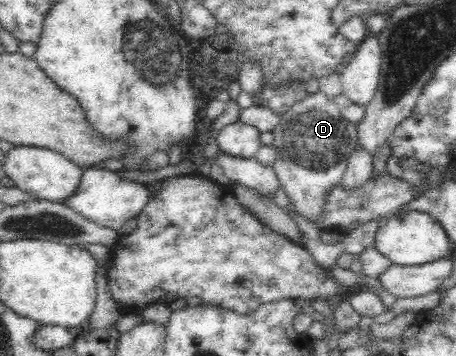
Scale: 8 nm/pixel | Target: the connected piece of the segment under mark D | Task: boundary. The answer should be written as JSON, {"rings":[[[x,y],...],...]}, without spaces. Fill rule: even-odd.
{"rings":[[[319,90],[308,94],[299,104],[295,104],[289,112],[281,115],[279,124],[272,132],[274,134],[272,145],[277,149],[277,158],[273,167],[280,188],[285,191],[297,214],[315,224],[323,212],[329,192],[342,184],[348,158],[357,148],[356,124],[345,119],[341,115],[341,111],[337,109],[333,98]]]}

